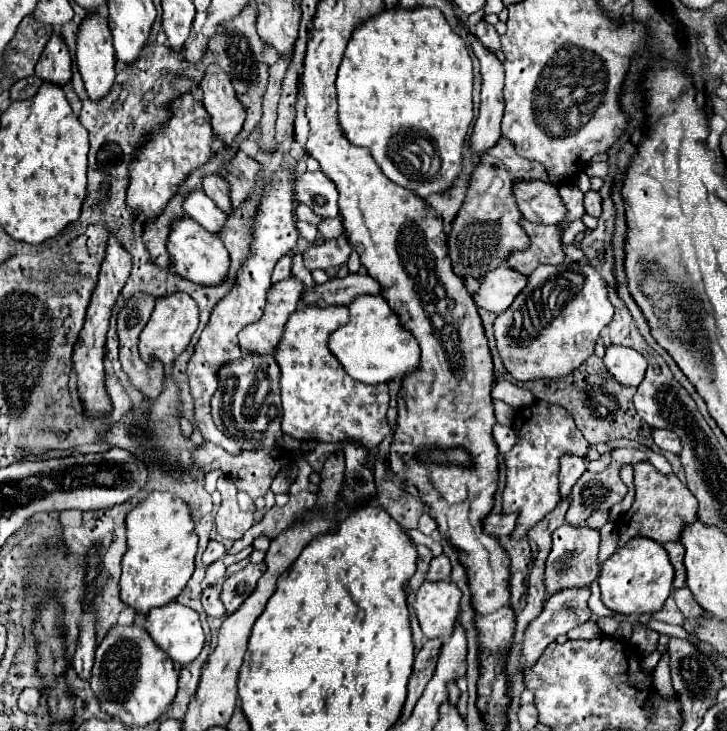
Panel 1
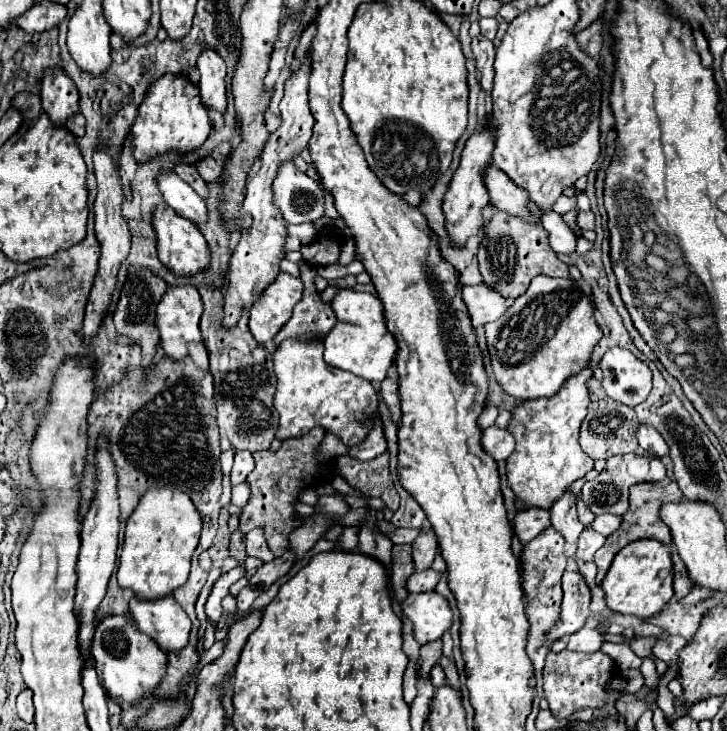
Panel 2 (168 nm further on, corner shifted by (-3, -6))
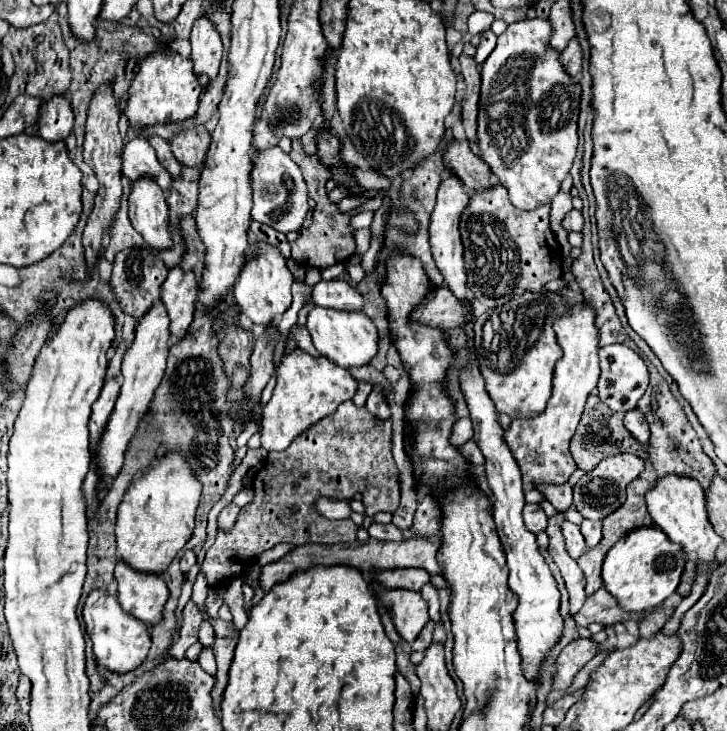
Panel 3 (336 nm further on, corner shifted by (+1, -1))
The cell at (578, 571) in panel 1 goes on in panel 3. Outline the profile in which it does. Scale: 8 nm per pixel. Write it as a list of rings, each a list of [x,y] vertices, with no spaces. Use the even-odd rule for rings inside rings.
[[[584,520],[580,524],[582,536],[586,538],[586,548],[594,548],[602,540],[602,522],[600,520]]]

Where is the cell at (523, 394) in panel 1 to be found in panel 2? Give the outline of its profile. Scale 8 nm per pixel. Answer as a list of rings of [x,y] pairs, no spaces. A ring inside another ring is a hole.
[[[486,407],[486,409],[480,413],[480,417],[478,417],[478,427],[480,427],[480,429],[490,427],[490,425],[494,423],[496,415],[498,415],[498,409],[496,409],[496,407]]]

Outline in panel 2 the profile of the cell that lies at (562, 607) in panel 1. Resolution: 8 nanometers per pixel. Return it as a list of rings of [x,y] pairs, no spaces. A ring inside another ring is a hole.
[[[566,569],[562,575],[562,613],[558,625],[550,631],[550,639],[560,639],[564,635],[576,633],[584,627],[590,615],[590,589],[584,577],[576,569]]]

